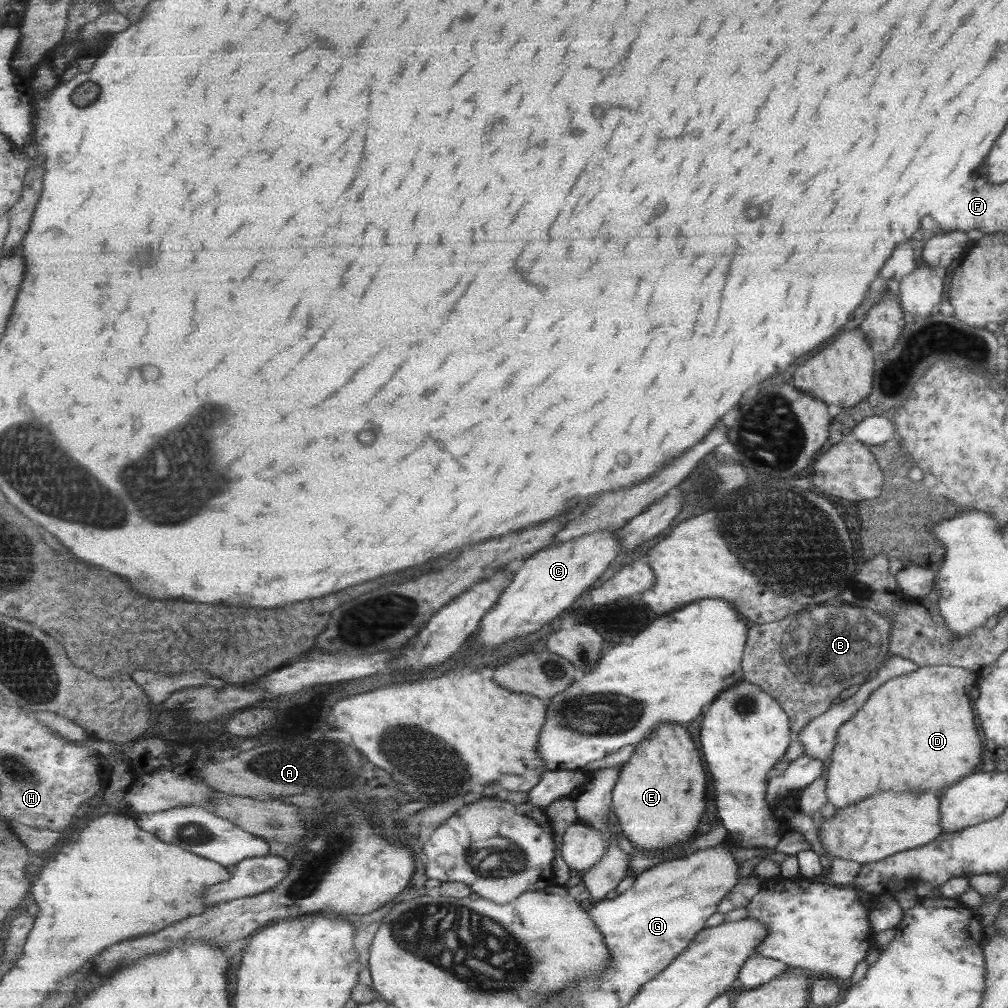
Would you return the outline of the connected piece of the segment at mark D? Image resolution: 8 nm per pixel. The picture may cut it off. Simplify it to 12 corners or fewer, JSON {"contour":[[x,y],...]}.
{"contour":[[921,666],[838,729],[826,801],[940,793],[981,761],[977,672]]}

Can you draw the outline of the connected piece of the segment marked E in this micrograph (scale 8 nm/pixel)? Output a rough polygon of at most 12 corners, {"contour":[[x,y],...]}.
{"contour":[[659,724],[619,768],[618,833],[641,851],[699,834],[701,754]]}

